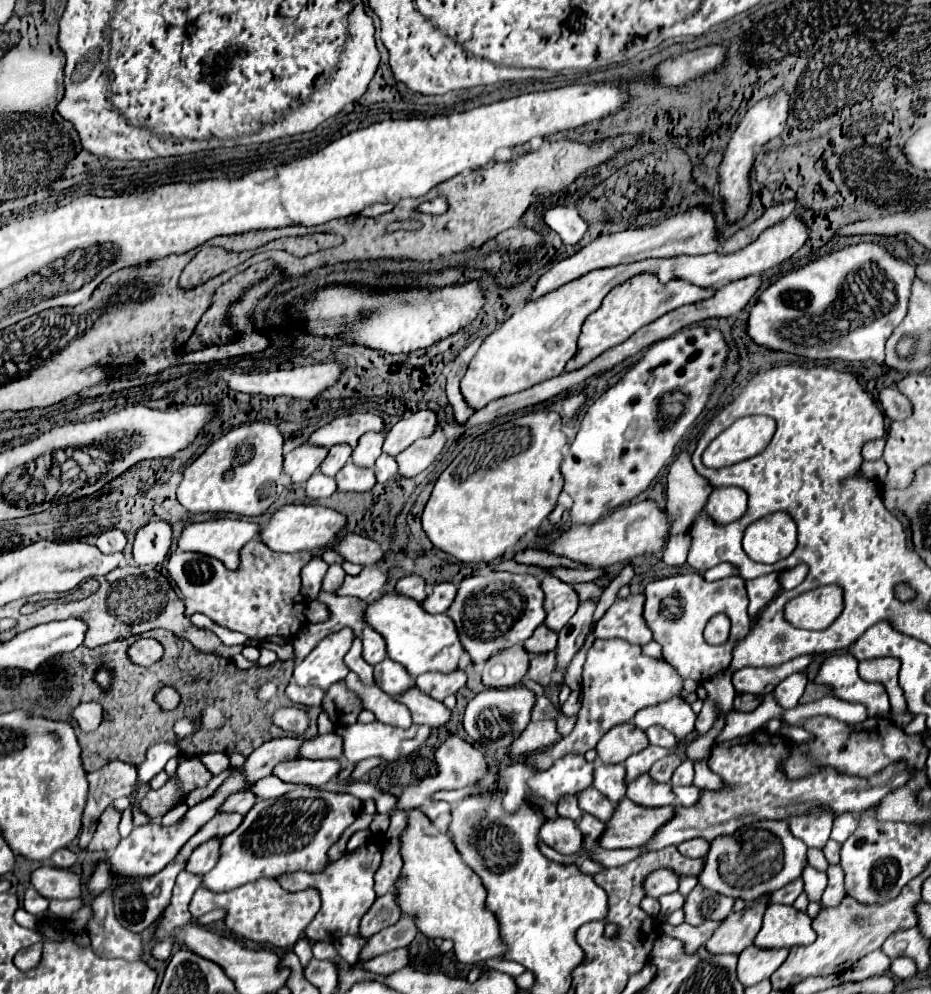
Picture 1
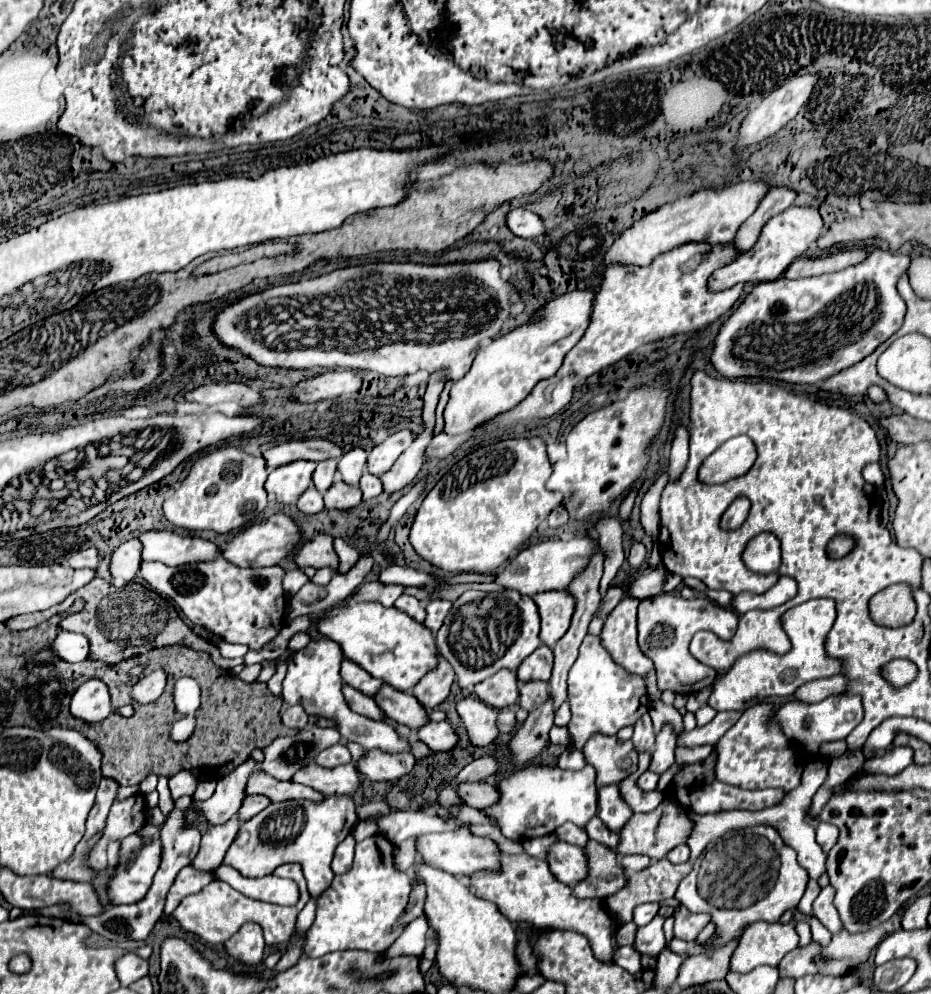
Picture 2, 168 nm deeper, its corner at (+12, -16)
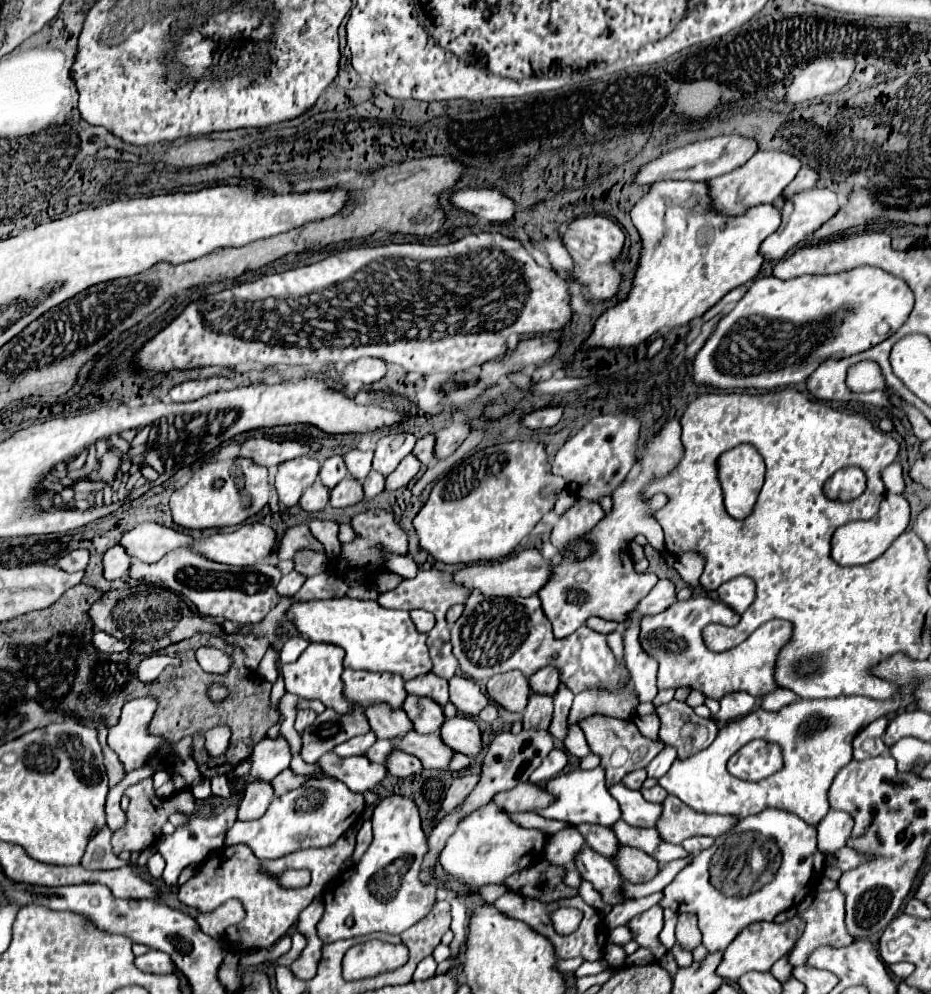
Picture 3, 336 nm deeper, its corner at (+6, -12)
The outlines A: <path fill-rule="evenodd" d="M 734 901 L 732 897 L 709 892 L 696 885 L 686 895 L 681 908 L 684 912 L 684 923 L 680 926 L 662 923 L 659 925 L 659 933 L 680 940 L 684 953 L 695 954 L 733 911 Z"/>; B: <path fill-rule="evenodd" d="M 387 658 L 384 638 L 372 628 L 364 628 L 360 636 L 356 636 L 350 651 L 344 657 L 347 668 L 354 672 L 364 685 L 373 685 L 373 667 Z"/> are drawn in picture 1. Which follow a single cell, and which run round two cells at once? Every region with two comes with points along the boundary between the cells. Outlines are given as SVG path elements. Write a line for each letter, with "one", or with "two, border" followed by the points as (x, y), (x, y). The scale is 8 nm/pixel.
A: two, border (721, 921), (719, 919), (712, 919), (697, 925), (685, 922)
B: two, border (360, 636), (361, 656), (372, 667)

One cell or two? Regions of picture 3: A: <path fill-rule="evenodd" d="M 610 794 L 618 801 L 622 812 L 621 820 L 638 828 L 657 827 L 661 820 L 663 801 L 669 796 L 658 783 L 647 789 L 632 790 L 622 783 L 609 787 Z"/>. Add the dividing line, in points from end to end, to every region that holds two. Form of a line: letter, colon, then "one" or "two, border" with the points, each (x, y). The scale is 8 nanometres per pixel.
A: two, border (641, 790), (641, 794), (646, 800), (662, 803)

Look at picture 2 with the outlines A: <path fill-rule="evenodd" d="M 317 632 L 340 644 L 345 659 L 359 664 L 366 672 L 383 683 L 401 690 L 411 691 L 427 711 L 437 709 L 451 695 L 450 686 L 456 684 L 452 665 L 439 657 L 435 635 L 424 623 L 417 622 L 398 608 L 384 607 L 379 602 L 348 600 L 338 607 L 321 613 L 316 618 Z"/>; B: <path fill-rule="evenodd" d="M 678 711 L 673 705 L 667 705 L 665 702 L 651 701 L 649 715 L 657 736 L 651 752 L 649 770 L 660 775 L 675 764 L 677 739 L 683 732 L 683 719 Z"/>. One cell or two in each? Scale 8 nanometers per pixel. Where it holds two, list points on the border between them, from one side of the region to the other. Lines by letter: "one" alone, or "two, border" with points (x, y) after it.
A: two, border (439, 657), (437, 664), (411, 688), (411, 691)
B: two, border (656, 732), (666, 723), (670, 723), (678, 735)

